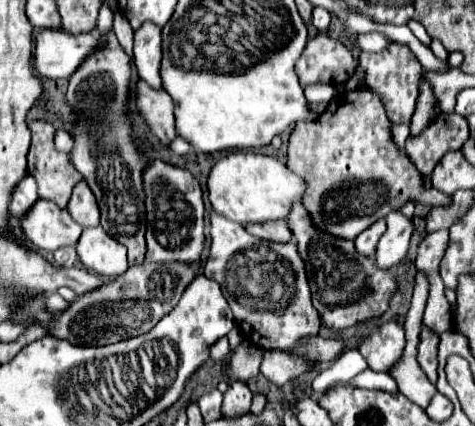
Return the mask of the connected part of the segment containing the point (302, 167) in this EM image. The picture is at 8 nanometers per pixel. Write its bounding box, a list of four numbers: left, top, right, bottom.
[287,88,451,240]

